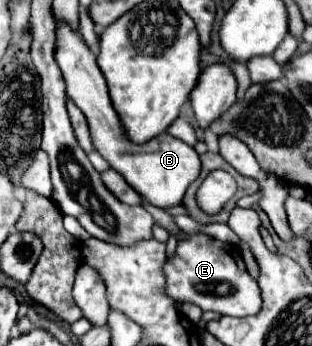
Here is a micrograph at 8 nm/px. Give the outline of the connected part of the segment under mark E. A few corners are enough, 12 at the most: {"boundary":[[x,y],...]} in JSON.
{"boundary":[[185,234],[165,292],[225,316],[253,316],[261,292],[241,254]]}

